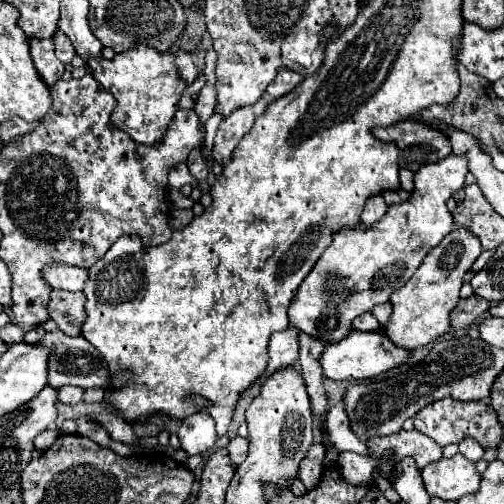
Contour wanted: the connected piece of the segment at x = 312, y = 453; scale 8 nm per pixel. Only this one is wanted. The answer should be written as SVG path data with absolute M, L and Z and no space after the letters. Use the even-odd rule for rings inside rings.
M314 443L306 455L306 459L302 459L300 463L300 471L298 471L298 479L304 483L304 487L310 491L312 487L318 485L318 481L322 479L322 461L324 461L326 449L320 443Z

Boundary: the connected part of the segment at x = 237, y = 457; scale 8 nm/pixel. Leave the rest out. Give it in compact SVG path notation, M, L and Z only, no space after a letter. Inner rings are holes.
M234 437L234 439L230 439L228 455L230 455L230 463L232 463L232 467L238 467L238 465L246 459L246 453L248 453L248 439L242 439L242 437Z

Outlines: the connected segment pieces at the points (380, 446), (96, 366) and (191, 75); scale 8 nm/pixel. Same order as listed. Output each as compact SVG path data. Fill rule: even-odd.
M400 431L398 435L388 435L388 437L378 437L372 439L368 443L368 451L374 457L380 457L384 451L394 449L396 455L388 461L388 463L380 463L378 467L382 469L384 477L390 479L392 475L392 467L394 463L398 463L400 459L404 459L406 455L412 455L418 463L420 469L424 469L430 461L438 461L442 459L442 447L438 443L434 443L434 439L430 439L428 435L422 435L420 431Z
M54 331L54 333L46 333L42 339L42 345L50 347L54 351L52 359L50 359L50 373L48 373L48 385L52 387L64 387L64 385L76 385L76 387L112 387L110 381L110 371L108 371L108 363L104 361L102 355L98 355L94 351L94 345L80 337L68 337L62 335L62 331ZM96 353L96 355L94 355Z
M172 47L170 51L176 55L176 63L178 63L180 75L186 79L186 83L192 83L192 81L196 79L196 75L198 75L198 69L196 69L192 57L190 57L188 53L184 53L182 49L174 49L174 47Z

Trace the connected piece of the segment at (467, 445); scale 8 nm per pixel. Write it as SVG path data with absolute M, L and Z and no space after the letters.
M464 437L464 439L460 441L460 453L466 455L470 461L480 461L482 455L484 455L484 447L482 447L476 439Z

